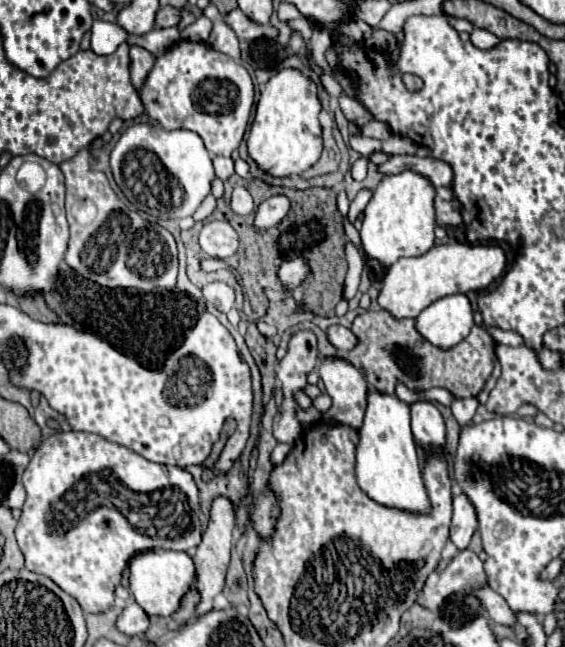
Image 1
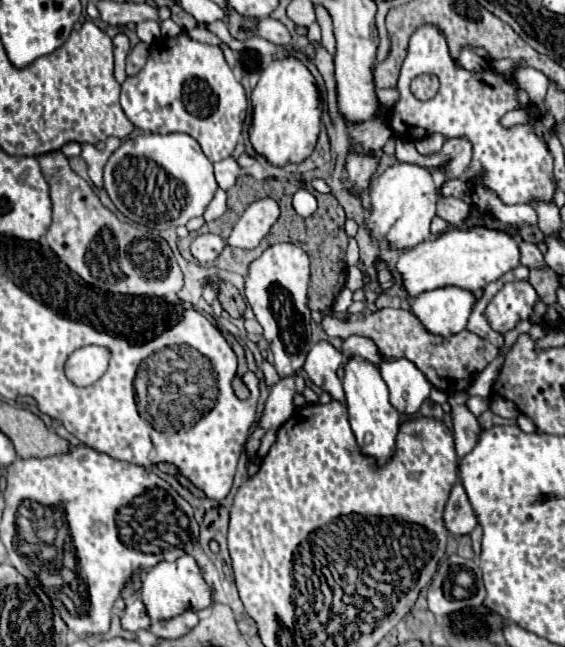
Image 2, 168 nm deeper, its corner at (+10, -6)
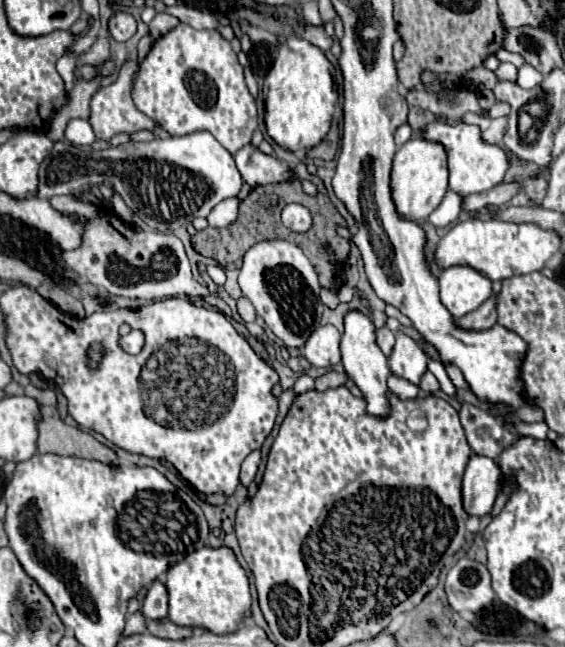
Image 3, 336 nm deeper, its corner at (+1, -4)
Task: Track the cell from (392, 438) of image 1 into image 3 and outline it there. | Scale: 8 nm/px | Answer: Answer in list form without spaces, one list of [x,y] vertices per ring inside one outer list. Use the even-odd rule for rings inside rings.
[[[349,312],[345,316],[345,334],[341,338],[341,356],[343,356],[343,366],[345,366],[347,376],[357,384],[357,388],[361,390],[361,394],[367,402],[367,414],[385,420],[391,414],[391,404],[389,404],[391,390],[387,386],[387,378],[391,372],[387,366],[387,356],[375,344],[373,330],[375,330],[375,326],[371,324],[369,314]]]

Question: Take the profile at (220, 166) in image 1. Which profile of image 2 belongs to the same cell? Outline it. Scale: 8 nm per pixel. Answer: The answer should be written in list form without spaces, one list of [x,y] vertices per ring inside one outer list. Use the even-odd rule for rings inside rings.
[[[228,156],[228,158],[214,164],[214,174],[216,174],[218,186],[224,188],[224,190],[230,190],[236,184],[236,178],[240,176],[240,172],[242,170],[240,170],[236,158],[232,158],[232,156]]]

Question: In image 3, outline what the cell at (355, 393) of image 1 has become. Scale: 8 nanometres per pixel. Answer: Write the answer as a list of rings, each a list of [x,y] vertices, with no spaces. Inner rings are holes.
[[[319,326],[305,344],[305,358],[319,368],[333,368],[341,362],[341,334],[335,326]]]

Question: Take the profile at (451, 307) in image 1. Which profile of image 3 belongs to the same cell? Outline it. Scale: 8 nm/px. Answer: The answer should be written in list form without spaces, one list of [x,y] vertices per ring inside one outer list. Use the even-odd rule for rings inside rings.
[[[451,266],[439,276],[439,292],[443,306],[461,318],[477,310],[485,300],[493,296],[491,280],[469,266]]]

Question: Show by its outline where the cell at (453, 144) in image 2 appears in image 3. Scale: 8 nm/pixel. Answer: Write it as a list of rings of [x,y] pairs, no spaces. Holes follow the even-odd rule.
[[[475,118],[475,122],[481,128],[481,140],[489,142],[489,144],[503,144],[503,132],[505,132],[505,124],[507,118],[493,118],[493,120],[483,120],[483,118]]]

